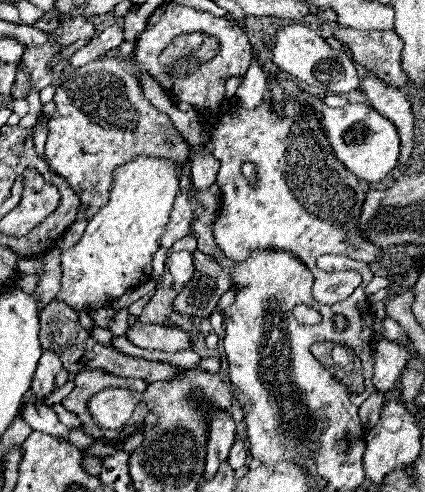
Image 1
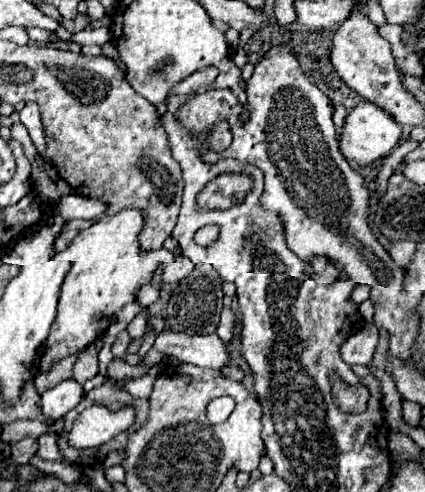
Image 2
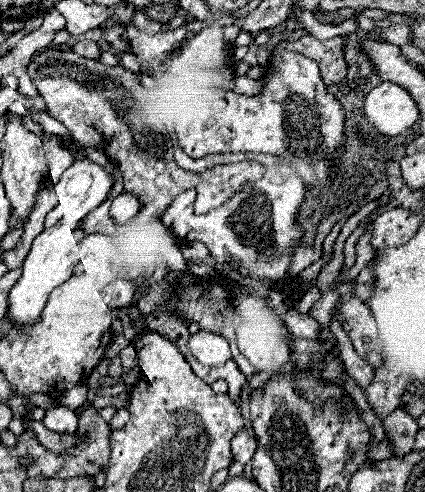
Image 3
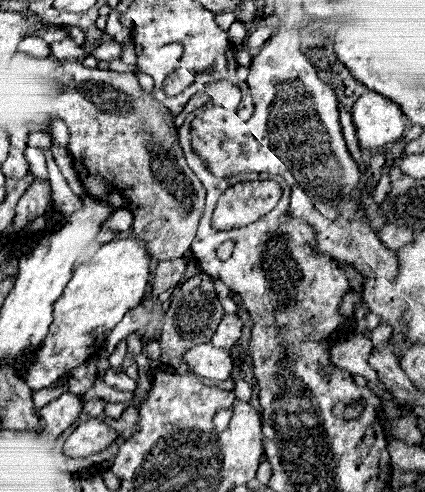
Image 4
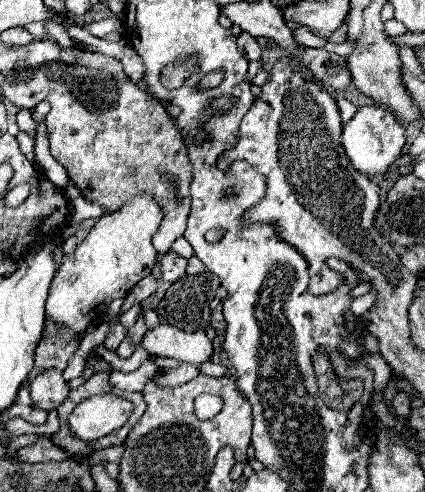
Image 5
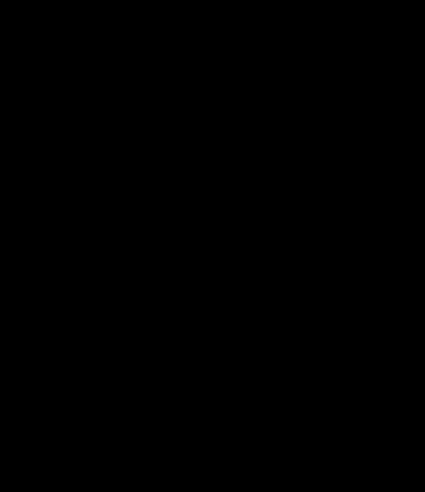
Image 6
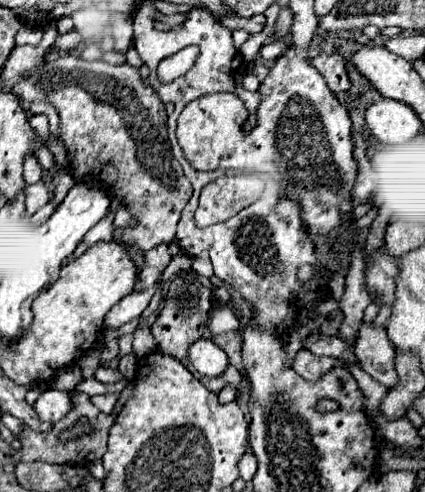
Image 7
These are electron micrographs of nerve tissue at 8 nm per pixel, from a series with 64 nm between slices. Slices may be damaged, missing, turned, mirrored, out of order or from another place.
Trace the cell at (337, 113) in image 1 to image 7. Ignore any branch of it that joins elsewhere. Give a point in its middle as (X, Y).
(394, 123)

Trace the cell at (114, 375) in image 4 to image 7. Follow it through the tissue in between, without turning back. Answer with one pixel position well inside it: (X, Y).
(105, 375)

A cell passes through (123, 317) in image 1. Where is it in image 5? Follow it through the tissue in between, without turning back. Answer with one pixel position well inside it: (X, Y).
(116, 336)

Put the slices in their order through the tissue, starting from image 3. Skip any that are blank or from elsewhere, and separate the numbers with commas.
3, 7, 4, 2, 5, 1

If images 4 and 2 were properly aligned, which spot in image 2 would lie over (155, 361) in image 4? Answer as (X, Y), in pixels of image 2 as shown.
(156, 353)

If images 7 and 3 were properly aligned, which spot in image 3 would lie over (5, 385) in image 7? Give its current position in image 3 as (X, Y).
(14, 396)

